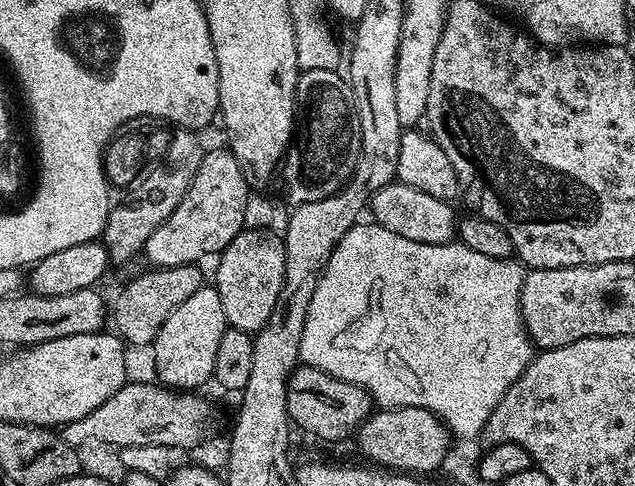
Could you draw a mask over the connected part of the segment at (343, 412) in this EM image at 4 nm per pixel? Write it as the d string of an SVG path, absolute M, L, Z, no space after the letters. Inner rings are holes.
M301 363L287 383L287 411L290 422L321 441L352 438L357 428L374 412L373 396L366 389L343 379L335 379L315 367Z

